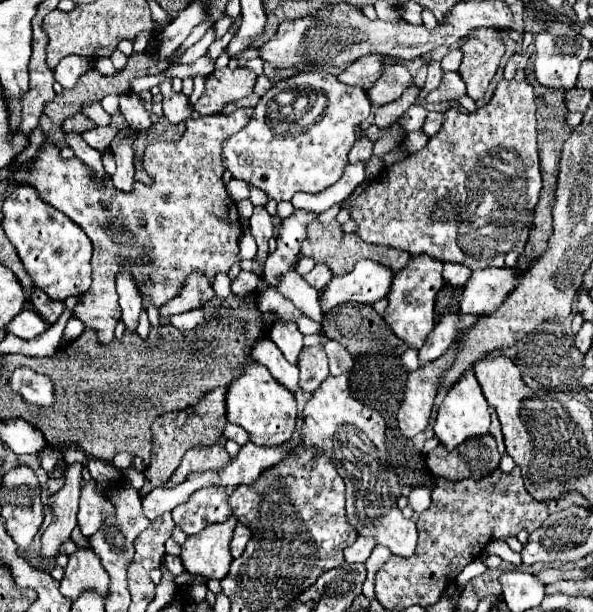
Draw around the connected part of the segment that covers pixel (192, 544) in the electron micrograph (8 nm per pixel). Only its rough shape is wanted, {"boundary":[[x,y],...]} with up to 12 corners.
{"boundary":[[238,519],[204,527],[182,545],[196,575],[222,579],[232,563]]}

